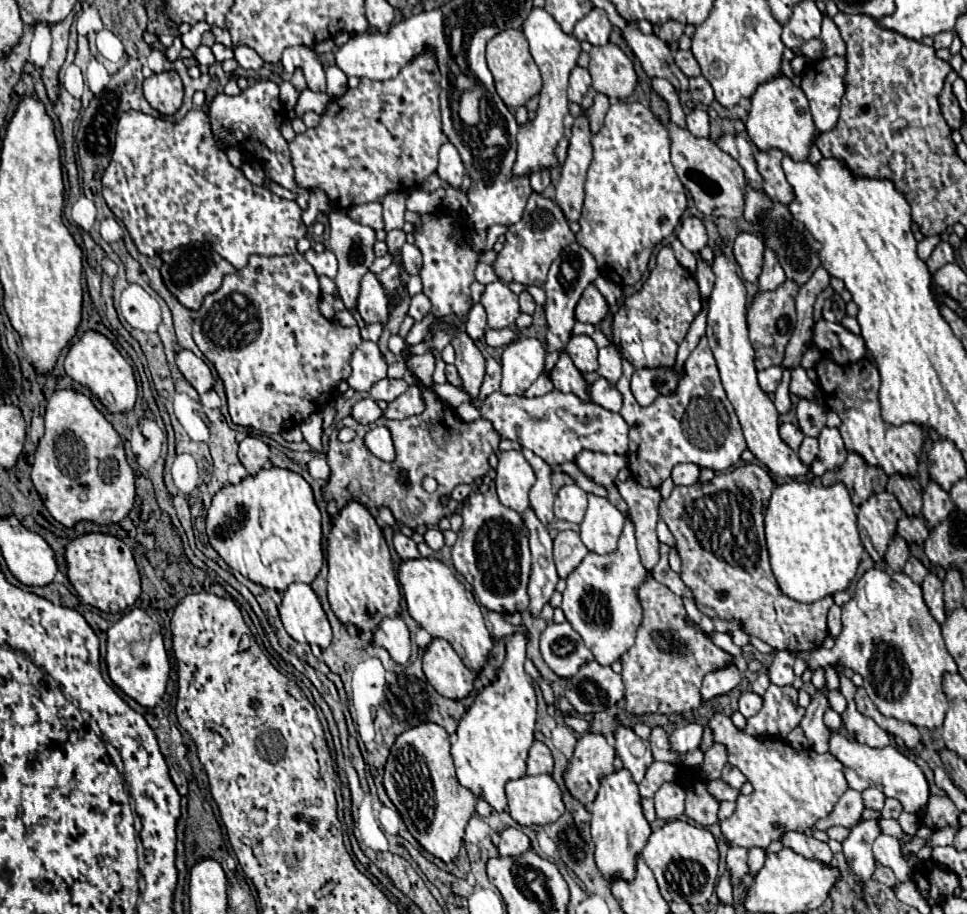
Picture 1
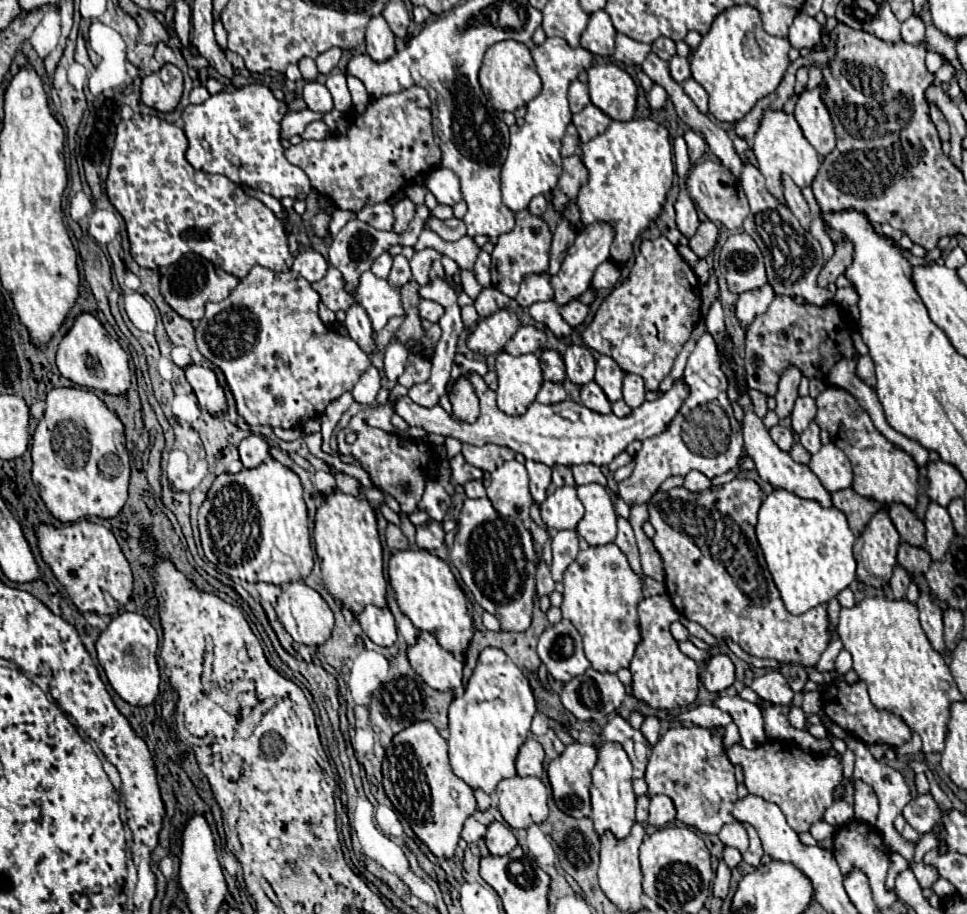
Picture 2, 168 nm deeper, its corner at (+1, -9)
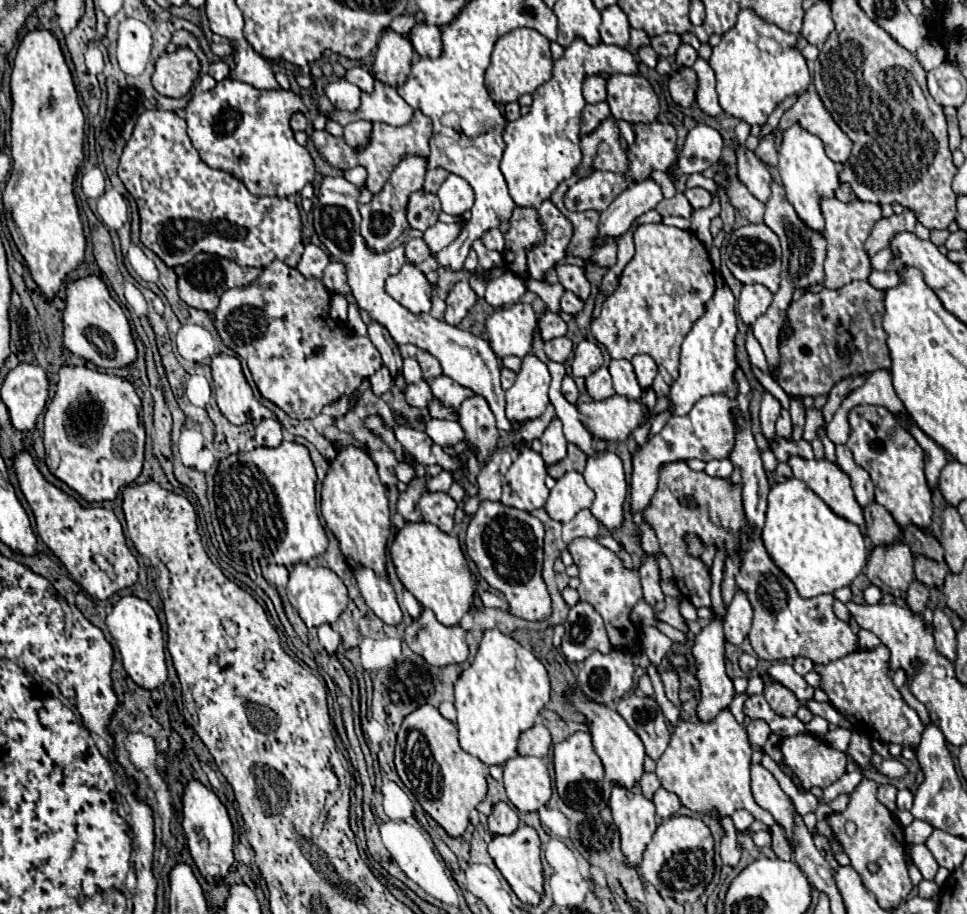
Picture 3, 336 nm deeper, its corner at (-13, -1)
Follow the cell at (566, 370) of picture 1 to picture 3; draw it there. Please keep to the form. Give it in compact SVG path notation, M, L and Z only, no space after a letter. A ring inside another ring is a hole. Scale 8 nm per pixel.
M560 336L560 338L552 338L552 340L548 340L546 344L544 344L544 352L546 352L546 356L550 358L550 360L554 360L554 362L566 362L568 358L570 358L570 354L572 354L572 342L570 342L570 338L566 338L566 336Z

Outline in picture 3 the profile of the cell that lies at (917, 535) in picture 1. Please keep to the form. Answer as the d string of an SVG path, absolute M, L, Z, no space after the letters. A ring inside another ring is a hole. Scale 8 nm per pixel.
M916 556L914 570L916 570L916 580L924 582L924 586L928 586L928 588L942 588L944 578L948 574L946 562L938 564L938 562L924 558L924 556Z

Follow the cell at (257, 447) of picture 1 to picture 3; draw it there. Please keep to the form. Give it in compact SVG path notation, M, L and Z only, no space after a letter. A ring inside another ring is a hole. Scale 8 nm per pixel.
M264 418L256 426L256 436L254 436L258 446L268 446L274 448L282 442L282 424L276 418Z

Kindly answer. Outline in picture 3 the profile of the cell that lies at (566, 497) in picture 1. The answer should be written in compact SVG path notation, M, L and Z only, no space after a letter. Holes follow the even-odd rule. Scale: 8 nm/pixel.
M576 470L566 472L556 486L550 490L550 498L546 500L544 508L552 520L568 522L572 520L582 508L590 508L594 500L594 492L586 484L584 476Z

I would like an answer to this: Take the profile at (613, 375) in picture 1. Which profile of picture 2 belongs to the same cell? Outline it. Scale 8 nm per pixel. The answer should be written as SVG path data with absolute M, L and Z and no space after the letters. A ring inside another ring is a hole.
M600 356L596 362L596 378L598 386L604 390L610 402L616 402L622 398L622 380L624 372L610 356Z

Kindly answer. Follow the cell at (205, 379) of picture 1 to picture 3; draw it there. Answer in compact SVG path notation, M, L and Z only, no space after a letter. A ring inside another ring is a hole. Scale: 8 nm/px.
M226 354L214 356L212 378L214 378L214 394L218 400L218 408L232 424L240 426L273 415L273 412L256 400L250 384L244 378L240 360L236 356L226 356Z

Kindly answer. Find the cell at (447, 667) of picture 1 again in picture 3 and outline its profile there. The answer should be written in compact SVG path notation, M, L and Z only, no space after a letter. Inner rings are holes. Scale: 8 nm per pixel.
M424 608L420 616L406 626L404 640L412 652L420 654L432 666L462 664L468 658L464 628L440 624L428 608Z

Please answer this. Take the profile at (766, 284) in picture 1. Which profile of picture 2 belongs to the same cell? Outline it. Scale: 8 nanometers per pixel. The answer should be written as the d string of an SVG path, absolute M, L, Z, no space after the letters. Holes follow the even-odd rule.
M770 284L758 288L758 290L752 290L752 292L746 292L746 294L740 294L738 296L738 304L736 304L736 314L738 314L738 320L742 326L750 326L750 322L758 316L758 314L764 314L770 306L770 302L774 300L774 290Z

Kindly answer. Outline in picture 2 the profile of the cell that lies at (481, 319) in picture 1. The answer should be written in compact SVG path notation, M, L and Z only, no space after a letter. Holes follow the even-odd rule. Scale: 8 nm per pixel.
M484 288L482 294L474 302L474 308L476 308L476 312L478 312L480 318L486 318L486 316L494 314L494 310L500 308L500 300L512 300L512 298L504 296L496 288Z

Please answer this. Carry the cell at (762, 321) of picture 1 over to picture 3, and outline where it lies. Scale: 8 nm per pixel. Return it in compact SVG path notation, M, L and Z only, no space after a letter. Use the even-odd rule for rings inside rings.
M852 282L842 290L824 288L818 294L806 292L798 302L792 302L788 308L790 330L788 338L780 338L780 366L778 366L778 384L786 394L802 396L828 396L832 386L848 376L872 374L876 370L890 370L892 360L886 346L886 334L882 328L884 318L884 290L870 286L868 282ZM846 322L852 326L854 352L848 362L836 350L836 324ZM838 370L838 380L834 374Z

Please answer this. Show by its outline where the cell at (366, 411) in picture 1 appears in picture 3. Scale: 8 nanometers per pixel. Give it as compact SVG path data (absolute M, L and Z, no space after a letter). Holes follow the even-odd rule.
M426 380L416 382L416 384L410 384L410 386L408 386L408 390L406 390L406 402L408 402L410 406L426 408L432 400L434 400L434 396L432 396L430 384L428 384Z

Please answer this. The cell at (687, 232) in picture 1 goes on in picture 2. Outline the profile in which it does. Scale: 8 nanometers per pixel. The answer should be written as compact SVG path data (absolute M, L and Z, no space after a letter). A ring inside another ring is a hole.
M680 182L680 198L676 202L676 226L678 230L686 236L686 238L692 238L700 226L700 220L698 220L698 214L696 214L696 208L692 204L692 200L688 198L686 190L684 190L684 182Z

